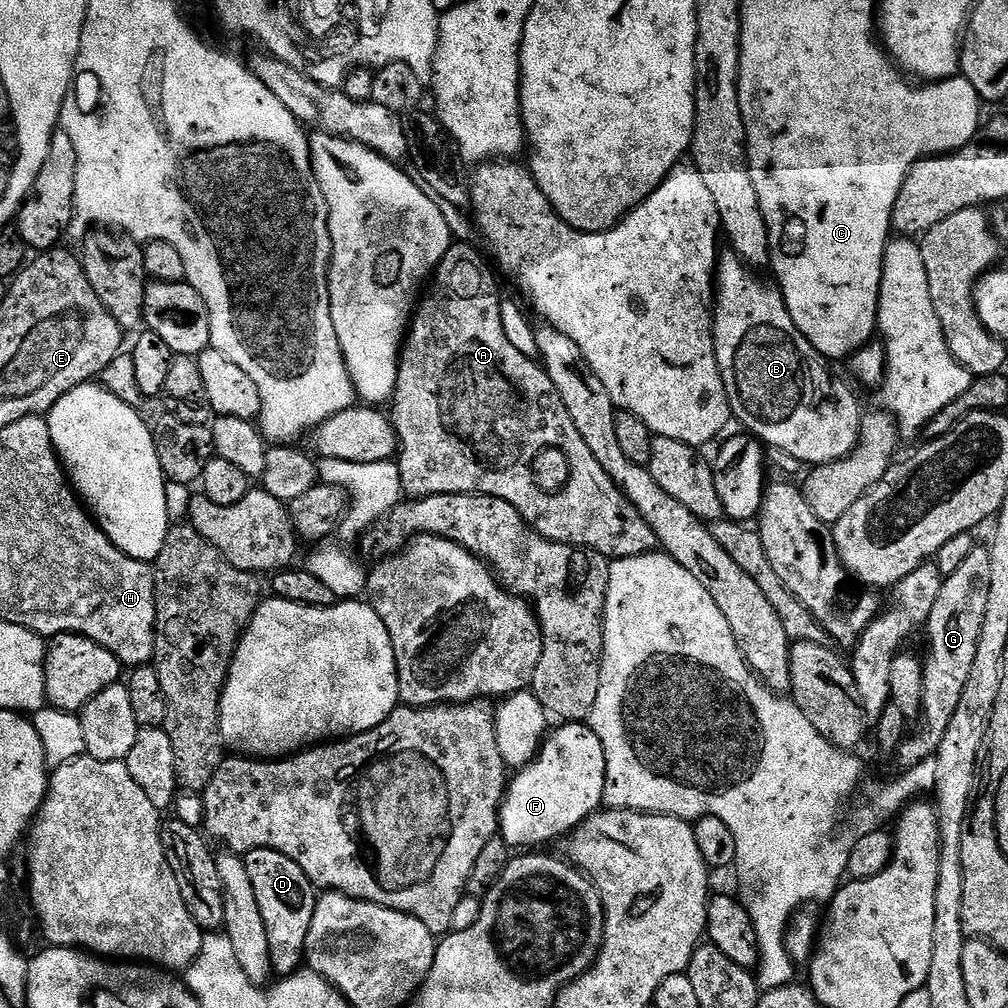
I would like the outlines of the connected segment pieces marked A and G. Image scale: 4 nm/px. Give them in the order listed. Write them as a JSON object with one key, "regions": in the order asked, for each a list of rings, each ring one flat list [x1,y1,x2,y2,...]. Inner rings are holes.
{"regions":[[[454,242,435,272,432,273,427,288,414,309,404,347,400,350,396,389,390,401,390,409,392,408,390,419,396,431,400,487,403,495,417,500,427,496,445,496,446,494,474,494,475,496,502,498,502,502,510,502,510,506,514,506,514,510,518,510,518,514,528,523,528,527,537,532,539,536,543,536,544,539,553,540,559,544,572,544,576,548,589,548,612,560,634,558,647,552,657,551,658,545,654,530,650,530,650,526,646,526,646,518,642,518,642,514,638,514,638,510,628,501,626,494,622,494,622,490,618,490,614,478,610,478,610,474,606,474,606,470,602,470,598,458,594,458,594,454,590,454,590,450,586,447,586,441,582,439,582,434,578,434,578,430,574,430,574,422,570,419,570,414,566,414,566,406,562,406,562,398,558,394,558,390,554,390,554,382,550,382,548,373,533,357,522,354,506,339,506,330,502,330,502,314,500,313,502,296,501,293,496,293,496,280,492,277,491,270,484,265,483,258,470,245],[546,446,562,450,566,461,566,483,564,489,555,494,546,494,542,490,538,490,532,477,534,458]],[[978,546,967,556,966,562,962,562,962,566,958,566,958,570,944,580,942,594,938,594,938,602,934,602,934,610,930,610,926,625,928,657,925,655,922,660,924,685,918,717,920,733,917,736,909,735,901,741,898,749,901,769,917,766,935,756,938,746,942,746,942,738,954,719,954,710,958,710,958,702,962,702,962,690,966,690,966,682,970,682,970,670,978,655,978,638,982,638,982,621,986,619,988,599,990,554,987,547]]]}

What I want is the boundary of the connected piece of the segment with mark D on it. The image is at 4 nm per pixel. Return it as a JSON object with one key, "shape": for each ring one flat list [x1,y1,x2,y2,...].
{"shape":[[255,848,243,853,243,858,246,871,250,874,250,882,254,882,258,902,264,908,266,938,270,938,273,973,277,977,287,978,293,972,299,972,305,963,306,934,310,934,310,922,314,919,317,889,310,882,310,878,306,878,306,870,302,870,302,866,294,862,294,858,278,854,278,850]]}

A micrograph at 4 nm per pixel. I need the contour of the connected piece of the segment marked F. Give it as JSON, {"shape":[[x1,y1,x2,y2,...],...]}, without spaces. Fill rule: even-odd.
{"shape":[[564,722,559,727,560,729,556,733,553,731,541,745,536,760,519,769,511,777,500,812,499,830,499,835,509,849,532,850,537,846,544,846,540,844,550,843,551,840,559,841,604,804,606,754,602,750,598,734,594,734,592,727,584,722]]}

